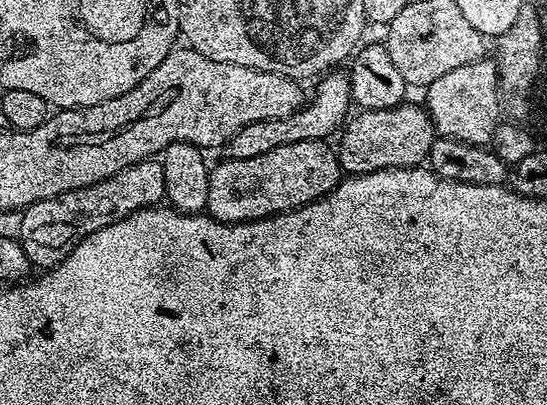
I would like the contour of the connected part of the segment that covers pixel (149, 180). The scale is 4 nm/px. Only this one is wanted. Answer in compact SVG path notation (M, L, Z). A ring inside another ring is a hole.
M155 159L138 161L136 165L125 167L125 171L121 171L101 183L93 183L89 187L65 191L53 199L41 199L37 203L33 203L29 208L22 210L20 217L23 218L19 221L19 233L17 232L17 237L32 266L58 267L74 254L77 243L90 239L94 233L101 231L101 227L118 225L121 219L135 214L138 209L150 209L158 206L166 198L166 195L165 171L162 164Z

